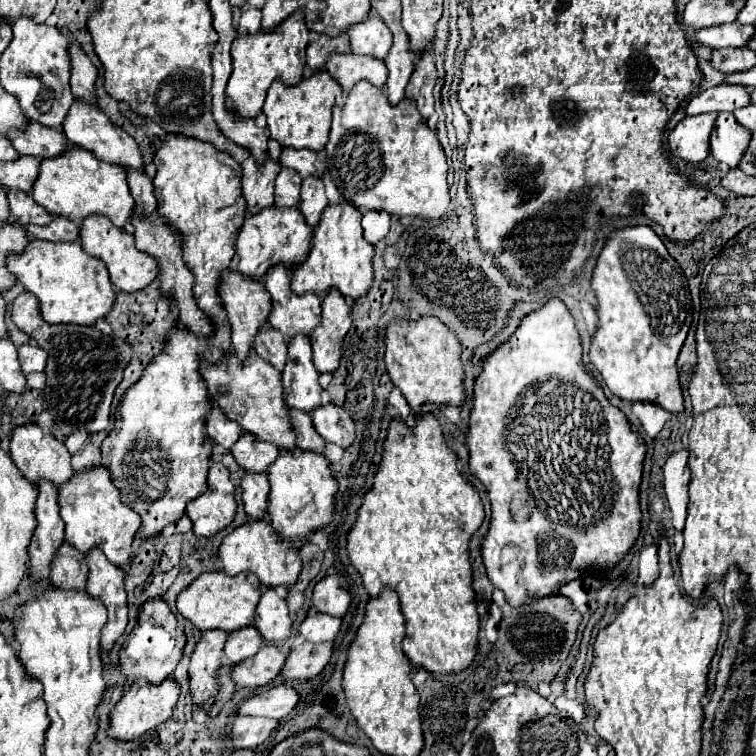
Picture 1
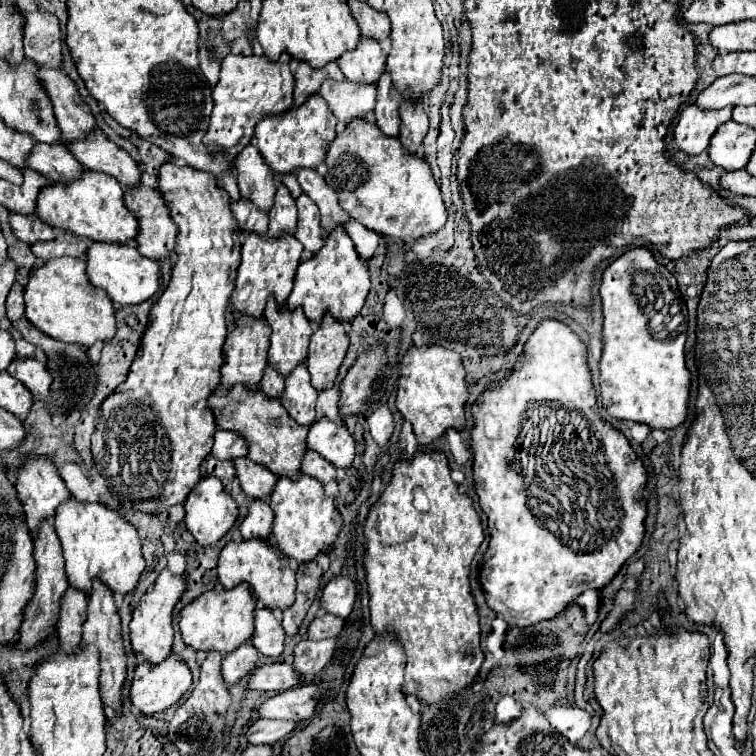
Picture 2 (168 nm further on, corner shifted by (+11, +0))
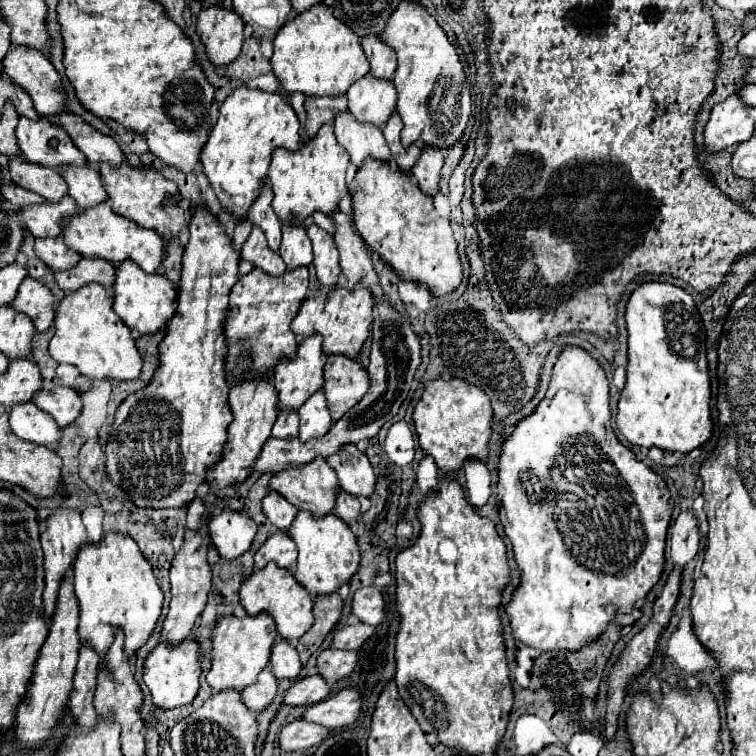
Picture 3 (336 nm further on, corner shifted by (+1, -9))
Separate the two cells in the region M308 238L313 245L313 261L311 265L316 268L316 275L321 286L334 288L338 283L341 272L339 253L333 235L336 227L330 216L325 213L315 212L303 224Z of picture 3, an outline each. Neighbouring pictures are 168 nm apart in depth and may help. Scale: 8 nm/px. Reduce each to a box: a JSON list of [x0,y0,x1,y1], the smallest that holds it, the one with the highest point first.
[[303,212,336,235],[304,223,341,288]]

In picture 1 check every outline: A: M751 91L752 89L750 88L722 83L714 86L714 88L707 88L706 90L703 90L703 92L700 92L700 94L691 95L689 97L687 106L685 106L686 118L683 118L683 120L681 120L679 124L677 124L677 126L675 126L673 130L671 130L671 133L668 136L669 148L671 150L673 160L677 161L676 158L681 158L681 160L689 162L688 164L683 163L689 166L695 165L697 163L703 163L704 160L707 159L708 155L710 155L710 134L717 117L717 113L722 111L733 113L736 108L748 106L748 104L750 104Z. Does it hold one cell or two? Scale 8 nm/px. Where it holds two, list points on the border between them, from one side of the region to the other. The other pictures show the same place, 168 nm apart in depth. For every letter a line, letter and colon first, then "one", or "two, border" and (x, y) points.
A: two, border (716, 113), (703, 112), (686, 116)

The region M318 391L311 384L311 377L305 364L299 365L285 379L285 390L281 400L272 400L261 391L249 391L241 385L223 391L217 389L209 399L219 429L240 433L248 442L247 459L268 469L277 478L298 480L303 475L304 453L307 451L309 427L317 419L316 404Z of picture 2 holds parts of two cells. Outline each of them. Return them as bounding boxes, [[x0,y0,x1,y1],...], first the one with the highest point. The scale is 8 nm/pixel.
[[281,364,318,427],[208,385,309,480]]

